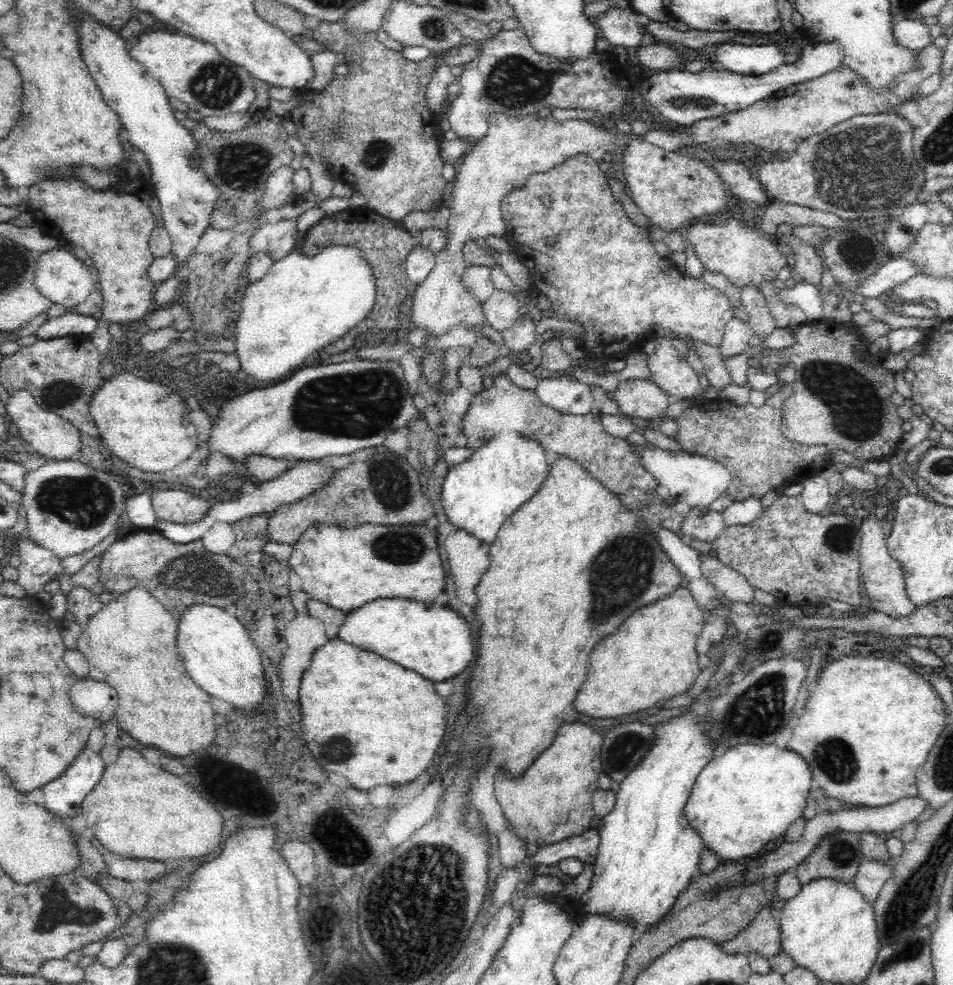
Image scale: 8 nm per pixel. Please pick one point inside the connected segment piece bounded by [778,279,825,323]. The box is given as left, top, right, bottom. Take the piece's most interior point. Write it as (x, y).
(806, 296)

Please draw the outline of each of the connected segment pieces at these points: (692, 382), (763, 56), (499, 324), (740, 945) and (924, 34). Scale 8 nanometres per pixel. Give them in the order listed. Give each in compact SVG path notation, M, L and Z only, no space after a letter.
M656 338L654 354L648 355L649 379L671 400L690 399L700 392L698 374L677 355L672 340Z
M722 43L715 51L722 69L733 74L762 75L777 70L784 63L784 52L774 44L743 45Z
M496 289L486 302L481 303L485 322L498 331L509 329L516 322L521 305L512 293L502 289Z
M764 907L758 916L746 926L736 938L721 945L724 954L757 953L770 959L781 951L778 920L770 913L770 907Z
M896 19L892 20L892 33L896 43L910 48L922 50L932 43L930 37L930 22L923 19Z

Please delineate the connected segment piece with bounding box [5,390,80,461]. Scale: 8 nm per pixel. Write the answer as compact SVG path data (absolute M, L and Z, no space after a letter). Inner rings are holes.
M17 390L6 400L6 417L12 429L29 442L35 452L47 456L52 461L78 458L80 431L72 423L36 404L34 397L26 390Z

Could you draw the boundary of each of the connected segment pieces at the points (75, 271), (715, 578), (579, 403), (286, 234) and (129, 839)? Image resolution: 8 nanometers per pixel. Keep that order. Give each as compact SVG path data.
M52 249L36 256L37 266L34 286L38 292L54 304L62 304L68 309L82 304L93 291L94 280L82 260L65 249Z
M700 546L699 554L702 555L701 574L725 599L742 603L754 601L753 587L744 576L722 564L712 553Z
M570 376L544 378L535 388L537 397L560 414L584 415L592 411L591 386Z
M281 220L276 224L266 223L258 227L249 238L249 245L254 253L266 253L277 261L290 254L302 238L296 228L296 220Z
M131 747L119 750L117 761L106 767L100 782L82 801L81 812L96 838L103 844L103 850L120 857L177 863L186 858L206 856L223 841L224 827L220 814L214 812L214 808L202 800L200 794L194 792L180 776L168 774L160 766L156 768L140 751Z

